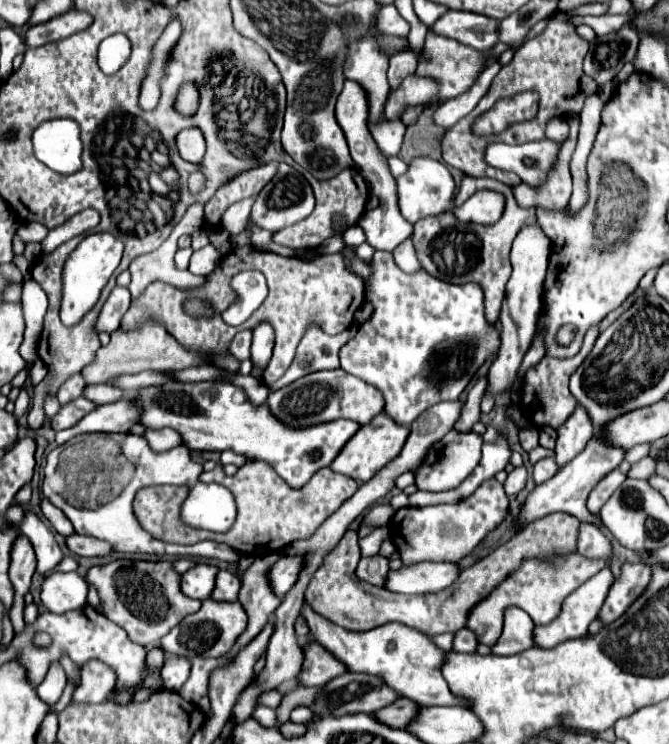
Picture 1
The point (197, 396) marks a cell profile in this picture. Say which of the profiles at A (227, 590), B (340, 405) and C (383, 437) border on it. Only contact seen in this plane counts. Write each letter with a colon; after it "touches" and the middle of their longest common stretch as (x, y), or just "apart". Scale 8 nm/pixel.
A: apart
B: touches (309, 424)
C: touches (344, 445)

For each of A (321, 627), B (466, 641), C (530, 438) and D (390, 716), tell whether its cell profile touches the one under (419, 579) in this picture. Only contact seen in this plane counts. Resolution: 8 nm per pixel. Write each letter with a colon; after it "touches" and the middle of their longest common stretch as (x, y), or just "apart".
A: apart
B: apart
C: apart
D: apart

